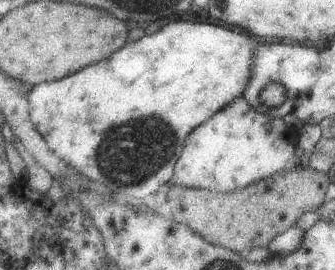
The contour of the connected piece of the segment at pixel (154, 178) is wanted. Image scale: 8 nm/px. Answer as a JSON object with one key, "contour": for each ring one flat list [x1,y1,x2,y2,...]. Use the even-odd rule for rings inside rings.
{"contour":[[171,18,163,24,160,30,148,37,142,37,136,43,128,43,124,49,120,49,120,53,114,53,108,61,100,61,88,69,82,69,80,73,76,73,72,77,66,77,66,79,60,79,54,83,44,82,33,86,27,93,32,108,32,121,36,125,36,129,39,129,40,135,48,142,50,149,60,159,68,161,68,165,78,169,84,177,100,182,112,194,117,194,125,199,141,200,166,189,170,181,174,179,176,163,178,163,187,144,187,137,191,135,192,131,203,123,207,123,210,117,215,116,220,109,223,110,226,105,230,105,236,97,242,96,242,93,246,91,248,83,252,79,252,71,255,69,255,45,251,35,232,31,228,27,220,27,214,23,187,22]]}

